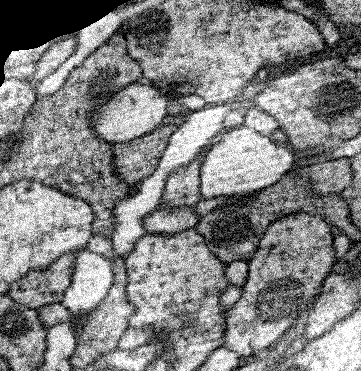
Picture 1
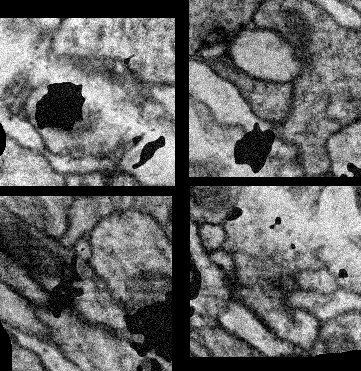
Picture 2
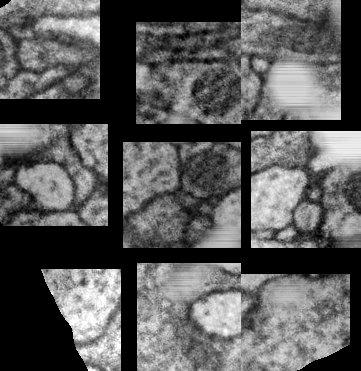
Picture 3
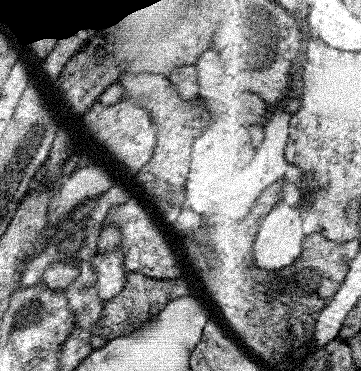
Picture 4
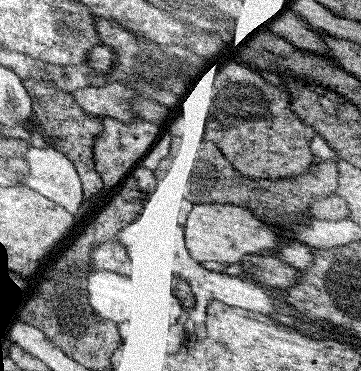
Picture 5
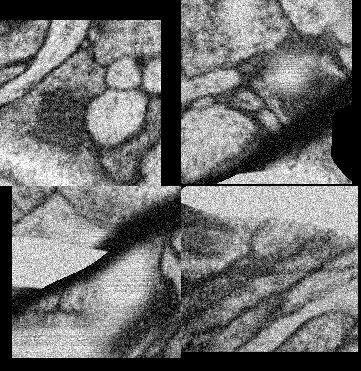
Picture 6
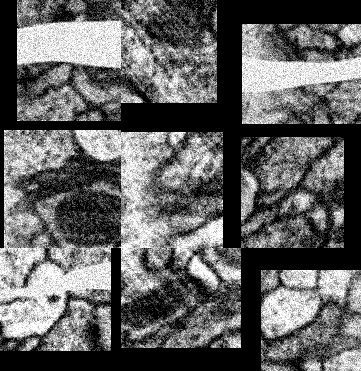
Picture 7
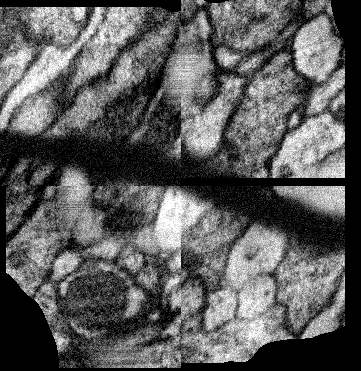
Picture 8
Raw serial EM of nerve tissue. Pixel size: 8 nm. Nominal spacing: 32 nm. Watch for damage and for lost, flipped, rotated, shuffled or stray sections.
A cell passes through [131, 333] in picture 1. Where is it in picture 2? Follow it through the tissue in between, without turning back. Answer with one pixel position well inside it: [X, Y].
[320, 281]

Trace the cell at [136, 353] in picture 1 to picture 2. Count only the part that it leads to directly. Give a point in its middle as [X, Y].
[323, 306]

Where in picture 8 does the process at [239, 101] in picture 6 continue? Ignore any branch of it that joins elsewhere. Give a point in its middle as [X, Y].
[151, 275]

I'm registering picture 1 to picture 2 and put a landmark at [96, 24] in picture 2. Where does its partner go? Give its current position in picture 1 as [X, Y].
[280, 30]

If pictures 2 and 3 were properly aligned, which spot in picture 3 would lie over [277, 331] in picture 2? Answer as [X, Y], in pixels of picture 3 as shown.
[53, 39]

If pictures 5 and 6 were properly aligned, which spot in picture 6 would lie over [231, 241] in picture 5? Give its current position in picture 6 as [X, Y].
[219, 120]

